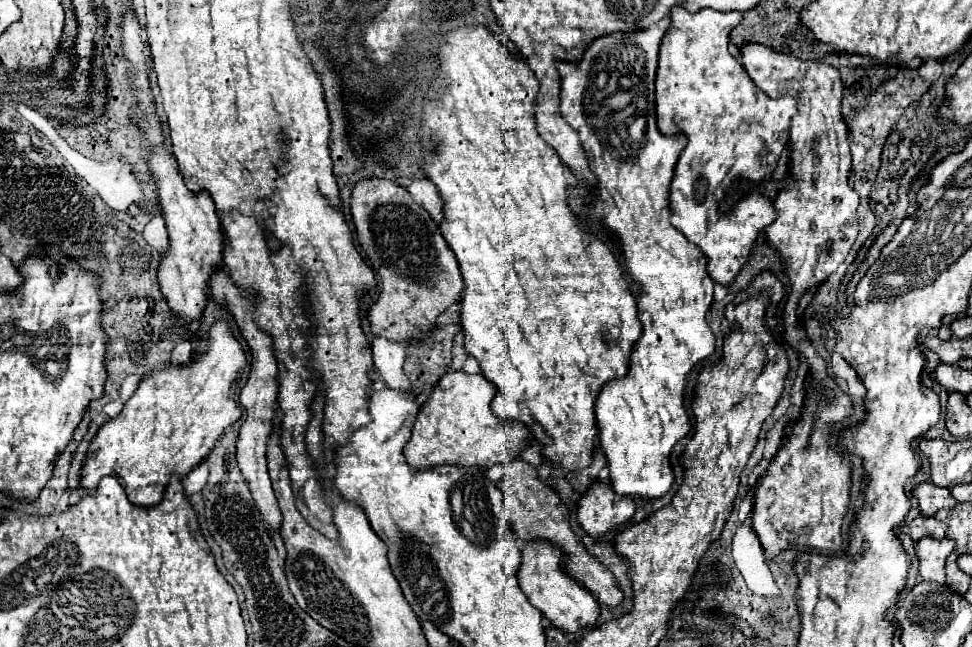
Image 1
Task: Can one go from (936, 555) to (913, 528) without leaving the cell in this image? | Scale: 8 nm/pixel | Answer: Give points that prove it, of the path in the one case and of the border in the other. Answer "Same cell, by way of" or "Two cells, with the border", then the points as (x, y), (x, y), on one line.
Two cells, with the border (915, 542), (918, 542), (920, 541), (920, 539), (926, 537), (931, 537), (939, 540), (946, 537)

